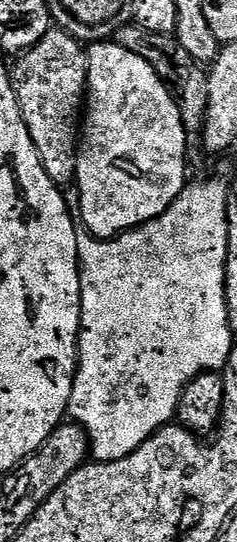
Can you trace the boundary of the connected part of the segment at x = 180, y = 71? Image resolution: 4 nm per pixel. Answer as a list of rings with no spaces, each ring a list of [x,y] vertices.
[[[134,22],[126,23],[120,23],[114,29],[114,31],[116,30],[115,36],[113,36],[114,43],[119,44],[125,50],[129,50],[141,58],[145,58],[145,62],[149,62],[155,67],[156,72],[170,85],[171,96],[175,99],[177,107],[179,107],[181,122],[185,126],[188,137],[202,137],[205,114],[209,106],[208,73],[204,71],[199,61],[194,60],[187,53],[185,46],[181,46],[181,42],[176,40],[174,35],[166,32],[145,30],[140,24]]]

